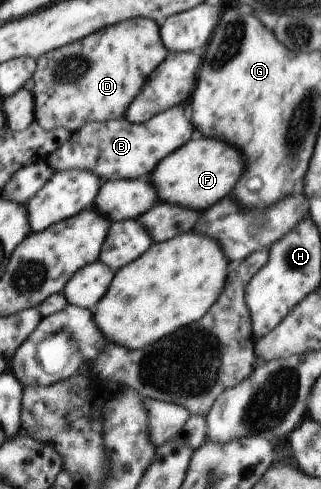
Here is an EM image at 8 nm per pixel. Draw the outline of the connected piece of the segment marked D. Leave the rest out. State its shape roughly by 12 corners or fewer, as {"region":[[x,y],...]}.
{"region":[[138,17],[36,59],[35,121],[125,116],[168,56]]}

